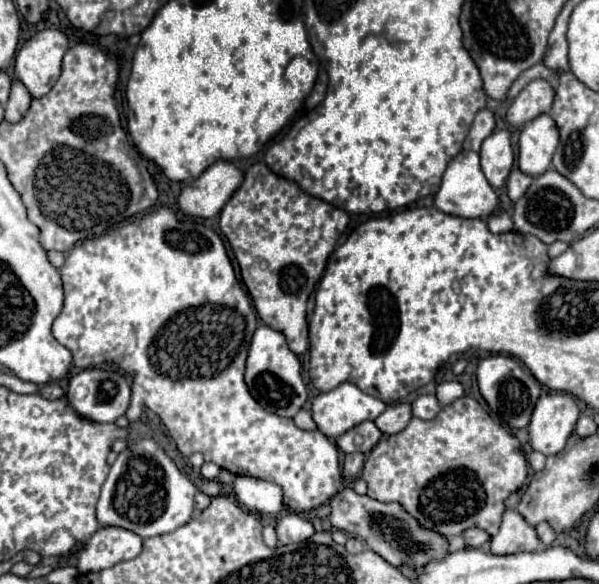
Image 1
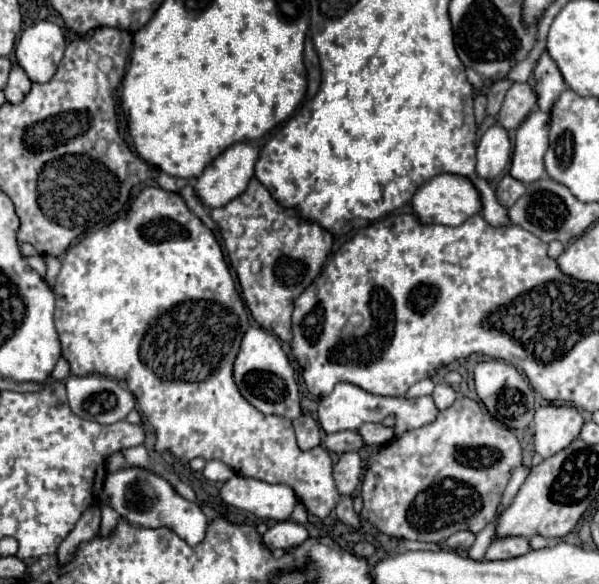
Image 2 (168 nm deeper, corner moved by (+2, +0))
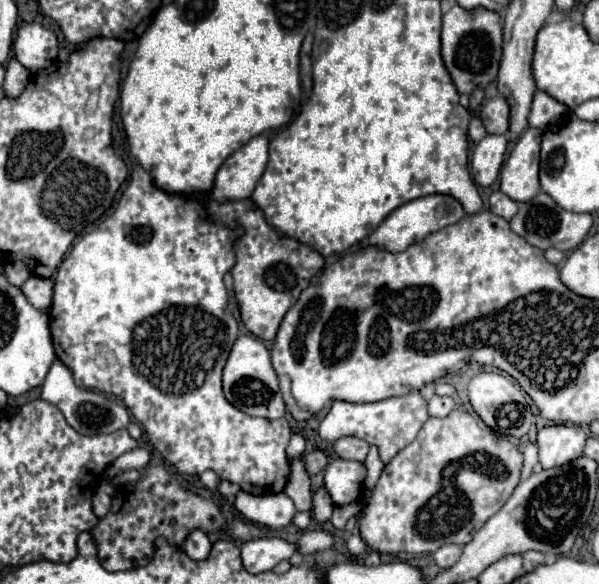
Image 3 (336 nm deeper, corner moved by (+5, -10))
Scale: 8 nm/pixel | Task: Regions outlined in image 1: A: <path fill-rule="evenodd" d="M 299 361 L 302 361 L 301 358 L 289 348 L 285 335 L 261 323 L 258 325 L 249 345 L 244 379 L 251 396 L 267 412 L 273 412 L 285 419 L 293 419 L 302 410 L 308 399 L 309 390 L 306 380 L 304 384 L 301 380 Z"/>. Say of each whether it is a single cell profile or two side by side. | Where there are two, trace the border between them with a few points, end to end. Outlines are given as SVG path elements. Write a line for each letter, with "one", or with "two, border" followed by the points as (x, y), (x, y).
A: one

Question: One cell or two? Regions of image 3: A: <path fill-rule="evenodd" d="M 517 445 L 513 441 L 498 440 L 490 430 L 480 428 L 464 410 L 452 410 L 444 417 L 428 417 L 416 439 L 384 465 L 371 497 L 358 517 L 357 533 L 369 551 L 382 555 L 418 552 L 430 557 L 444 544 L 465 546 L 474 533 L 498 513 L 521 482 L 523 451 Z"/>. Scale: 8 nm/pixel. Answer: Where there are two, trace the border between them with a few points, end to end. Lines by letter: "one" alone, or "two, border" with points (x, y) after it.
A: one

